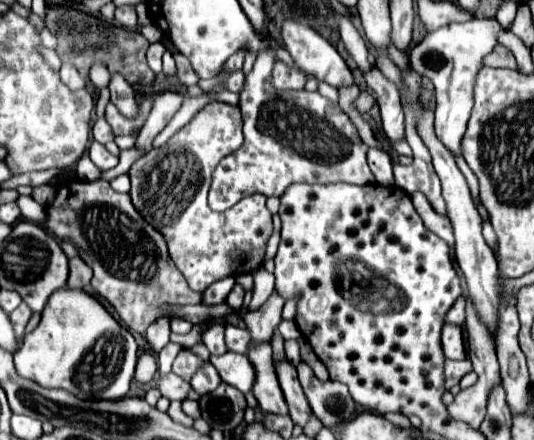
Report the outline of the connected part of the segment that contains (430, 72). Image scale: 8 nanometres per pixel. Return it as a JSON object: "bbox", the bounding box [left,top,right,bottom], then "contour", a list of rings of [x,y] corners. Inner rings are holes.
{"bbox":[409,18,505,154],"contour":[[[473,18],[469,22],[457,24],[457,30],[435,30],[433,34],[425,36],[423,42],[409,50],[413,68],[433,82],[437,102],[445,100],[445,114],[435,114],[435,128],[437,138],[453,154],[461,154],[461,138],[465,134],[465,126],[473,108],[475,78],[483,68],[487,52],[493,52],[493,48],[497,46],[497,36],[503,30],[505,28],[501,28],[495,18]]]}

